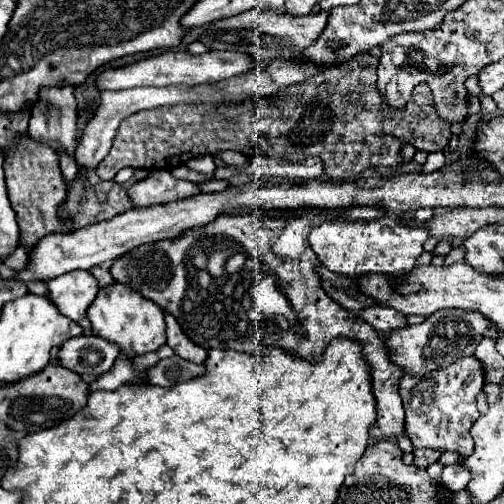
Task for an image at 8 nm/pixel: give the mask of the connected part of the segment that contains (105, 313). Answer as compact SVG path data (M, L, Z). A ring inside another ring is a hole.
M113 282L101 288L95 302L87 310L87 318L91 320L93 334L119 344L119 348L123 348L129 356L147 354L165 344L163 308L159 308L159 304L155 304L153 300L139 296L139 292L131 292L131 288L127 288L125 284Z

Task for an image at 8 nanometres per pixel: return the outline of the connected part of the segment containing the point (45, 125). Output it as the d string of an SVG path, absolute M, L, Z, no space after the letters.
M73 86L41 88L37 102L31 110L27 132L35 140L47 142L53 150L63 146L73 156L77 146L77 100Z

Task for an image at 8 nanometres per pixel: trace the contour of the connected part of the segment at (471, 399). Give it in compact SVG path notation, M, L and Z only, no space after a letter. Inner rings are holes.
M467 356L463 360L457 360L455 364L429 372L427 376L411 376L405 372L401 376L399 394L403 398L405 408L405 424L407 424L407 436L417 448L435 448L441 452L457 452L461 456L467 456L473 452L473 440L471 440L471 424L479 418L479 410L475 406L477 394L485 386L485 366L477 356Z

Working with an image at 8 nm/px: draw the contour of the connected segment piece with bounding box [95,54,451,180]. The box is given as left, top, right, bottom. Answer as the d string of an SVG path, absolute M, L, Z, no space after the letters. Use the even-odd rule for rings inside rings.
M357 56L357 60L351 60L349 64L343 64L339 68L327 68L319 74L315 74L311 80L305 80L303 84L295 84L291 88L285 88L281 94L283 100L275 102L273 106L265 102L265 98L251 98L251 102L243 102L241 106L233 110L213 108L207 104L179 104L179 106L161 106L155 110L141 110L137 114L131 114L125 118L117 130L117 136L113 140L113 148L109 154L97 164L97 176L101 180L113 180L113 176L121 168L145 168L145 170L169 170L179 164L185 164L187 160L203 154L217 154L223 150L241 152L247 156L269 156L277 160L289 160L289 162L303 162L307 158L319 158L325 166L325 174L331 180L351 180L355 170L361 172L369 166L395 166L399 162L399 150L403 144L413 144L417 150L433 152L447 146L447 136L451 134L447 122L441 118L435 118L433 100L427 96L429 92L419 92L419 88L429 88L427 84L415 86L411 100L405 104L405 108L387 108L383 104L383 98L377 92L377 74L373 72L373 56ZM239 110L261 110L261 112L249 112L239 116Z

